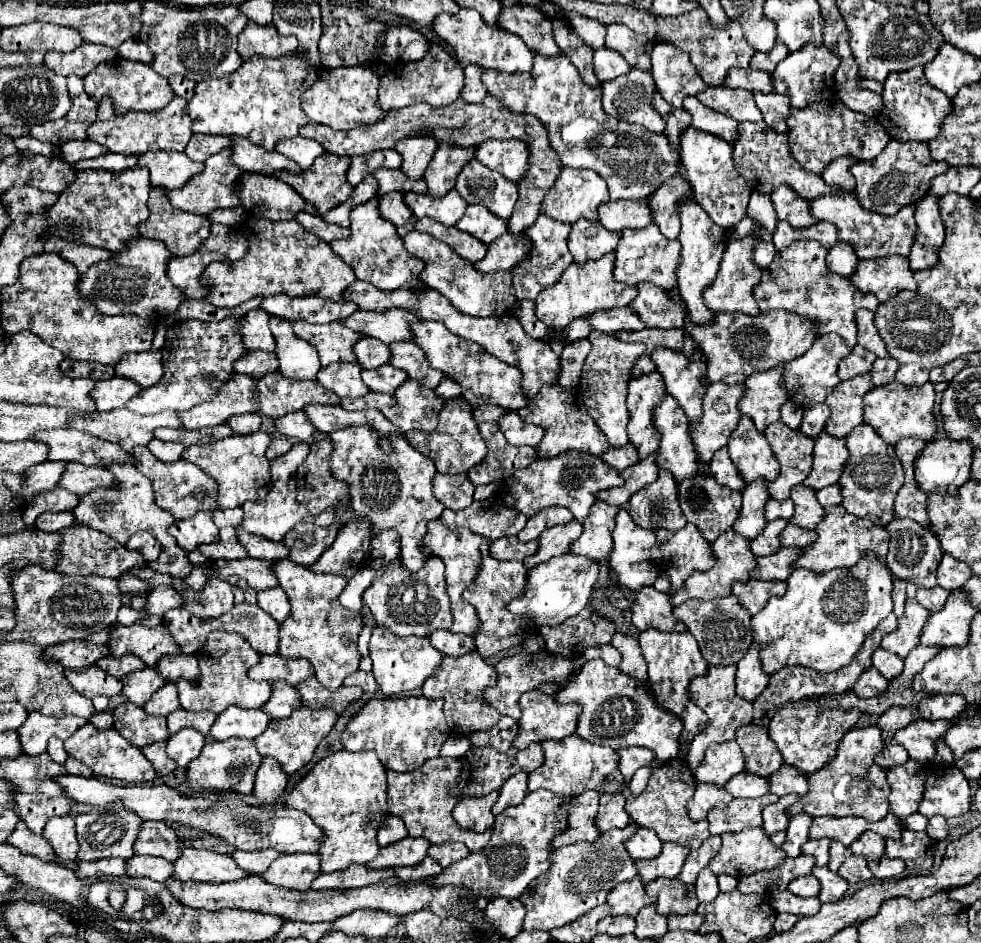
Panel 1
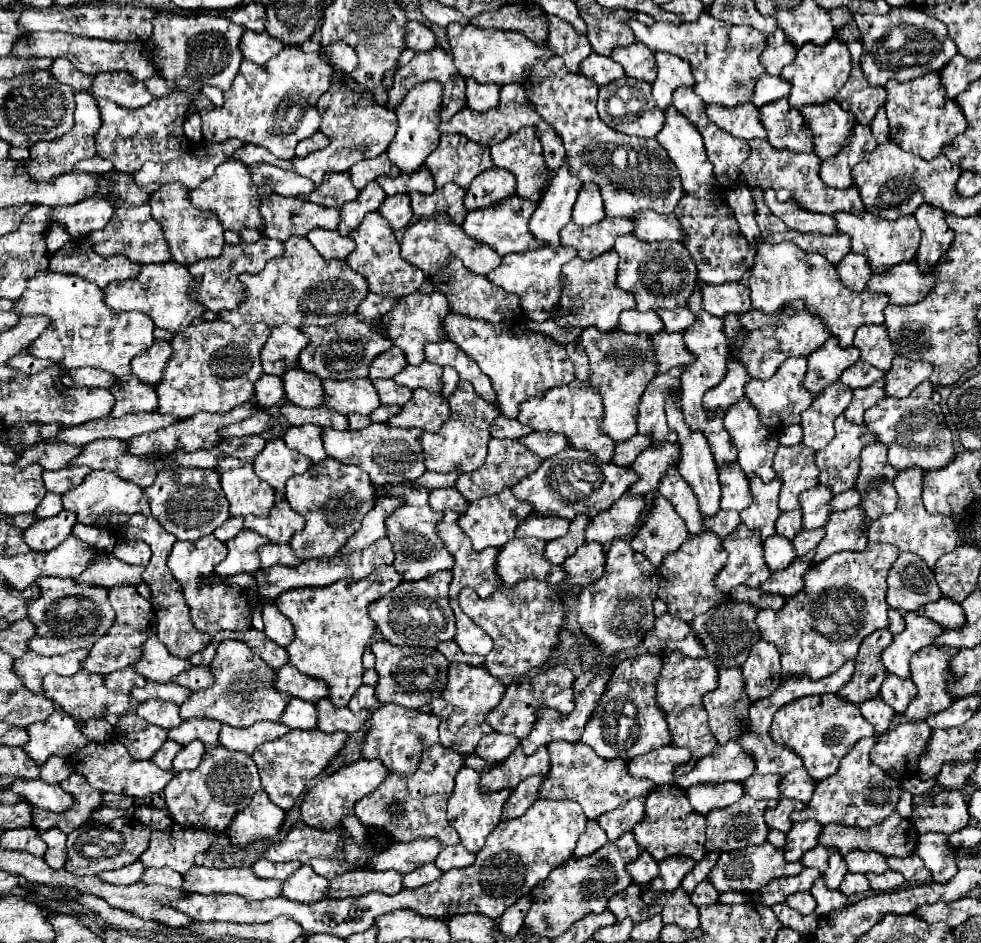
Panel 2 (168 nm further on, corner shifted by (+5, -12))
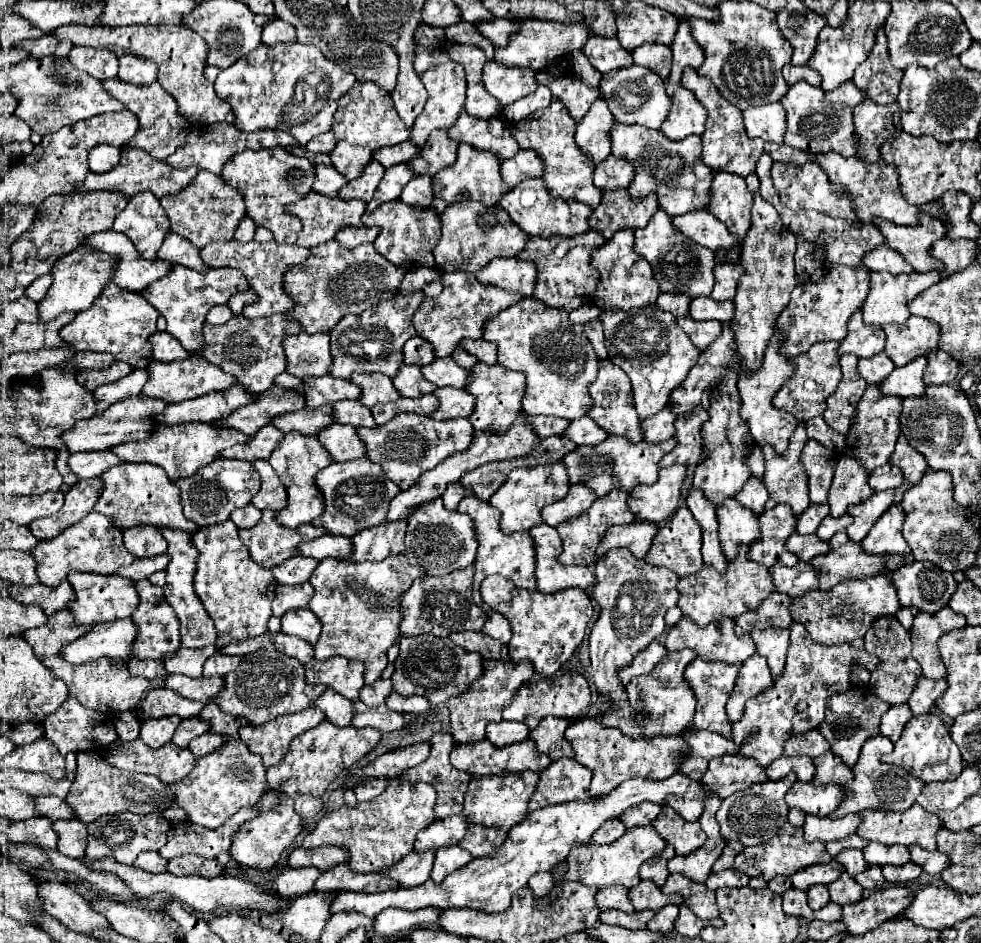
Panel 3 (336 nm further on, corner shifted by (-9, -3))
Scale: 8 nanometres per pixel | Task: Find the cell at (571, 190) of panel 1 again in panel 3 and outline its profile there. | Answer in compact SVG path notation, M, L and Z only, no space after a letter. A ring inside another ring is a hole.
M606 157L606 161L602 161L596 171L594 171L594 185L600 191L612 191L618 187L628 187L630 179L634 177L634 167L630 163L626 163L624 159L616 159L616 157Z

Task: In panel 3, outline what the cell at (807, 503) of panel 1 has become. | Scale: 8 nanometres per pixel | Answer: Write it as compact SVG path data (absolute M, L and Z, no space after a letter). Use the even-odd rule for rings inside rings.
M842 457L836 465L832 487L828 491L828 505L832 517L842 517L852 503L860 503L872 495L866 483L868 475L852 457Z

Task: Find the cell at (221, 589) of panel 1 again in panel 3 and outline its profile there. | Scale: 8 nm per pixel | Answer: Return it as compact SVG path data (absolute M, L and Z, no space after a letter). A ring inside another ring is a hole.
M168 527L162 529L162 535L168 539L168 555L170 555L170 563L166 567L166 585L164 589L164 597L166 601L174 607L178 619L180 619L180 635L182 635L182 645L184 647L206 647L210 643L216 643L218 635L214 629L214 621L208 617L206 609L202 607L198 595L194 593L192 587L192 577L196 571L196 557L198 551L190 545L190 535L186 535L186 531L170 531Z

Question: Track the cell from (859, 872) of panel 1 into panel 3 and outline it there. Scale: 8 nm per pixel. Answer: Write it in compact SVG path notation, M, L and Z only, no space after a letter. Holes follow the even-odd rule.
M870 865L866 871L858 873L854 879L856 879L864 889L880 889L880 887L886 883L886 879L882 877L882 871L880 871L878 865Z

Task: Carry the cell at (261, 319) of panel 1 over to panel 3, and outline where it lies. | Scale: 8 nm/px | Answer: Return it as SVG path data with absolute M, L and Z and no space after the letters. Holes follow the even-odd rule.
M298 333L282 339L286 351L286 371L296 377L320 377L330 367L330 335Z

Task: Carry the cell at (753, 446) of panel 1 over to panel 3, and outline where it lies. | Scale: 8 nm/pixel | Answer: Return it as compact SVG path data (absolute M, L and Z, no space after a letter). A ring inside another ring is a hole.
M776 331L776 335L770 339L770 345L766 349L762 369L754 375L740 375L738 391L740 391L740 415L748 423L756 445L758 447L770 445L778 455L782 455L790 443L790 435L794 433L794 427L798 427L798 419L794 419L794 415L790 415L786 411L776 409L772 403L780 385L792 375L792 365L788 363L788 359L778 355L778 349L780 349L778 341L780 341L780 335Z

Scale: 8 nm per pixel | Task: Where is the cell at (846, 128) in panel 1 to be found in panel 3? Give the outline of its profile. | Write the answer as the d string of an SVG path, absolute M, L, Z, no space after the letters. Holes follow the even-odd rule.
M848 81L848 83L842 83L842 87L834 91L826 91L826 99L830 103L846 103L848 107L856 107L858 103L864 103L866 95L858 91L858 87L852 81Z

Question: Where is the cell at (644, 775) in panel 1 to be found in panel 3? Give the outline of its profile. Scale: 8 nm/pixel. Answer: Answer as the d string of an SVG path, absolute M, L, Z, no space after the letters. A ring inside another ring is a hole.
M652 825L646 827L632 827L626 829L622 839L610 843L610 845L578 845L570 849L570 855L566 857L566 871L564 877L558 879L556 883L564 881L580 881L590 887L596 887L598 891L602 887L610 885L622 885L622 887L636 887L640 883L638 869L646 859L656 857L662 849L666 847L666 841L656 833Z

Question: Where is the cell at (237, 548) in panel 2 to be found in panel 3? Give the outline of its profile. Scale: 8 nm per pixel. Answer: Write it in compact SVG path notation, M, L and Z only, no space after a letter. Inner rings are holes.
M262 511L262 519L256 527L242 529L240 539L250 551L250 559L260 567L272 569L280 565L284 559L296 555L296 547L302 541L312 541L316 537L326 535L324 529L316 529L314 525L306 523L296 529L284 527L274 521L274 511Z

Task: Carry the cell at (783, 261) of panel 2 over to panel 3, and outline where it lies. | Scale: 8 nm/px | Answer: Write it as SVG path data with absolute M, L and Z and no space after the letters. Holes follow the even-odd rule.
M938 271L930 273L906 273L906 275L890 275L890 273L870 273L870 291L868 297L862 303L864 323L866 325L886 325L886 323L904 323L910 317L908 301L914 299L914 295L922 293L930 285L938 283L940 275Z

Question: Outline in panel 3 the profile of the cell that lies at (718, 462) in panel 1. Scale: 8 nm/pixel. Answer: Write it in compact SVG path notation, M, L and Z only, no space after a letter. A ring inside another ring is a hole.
M750 477L746 487L742 487L742 491L738 491L738 495L734 497L738 503L742 503L744 507L752 509L756 515L760 515L764 511L764 503L768 501L768 491L762 483L762 479L758 477Z

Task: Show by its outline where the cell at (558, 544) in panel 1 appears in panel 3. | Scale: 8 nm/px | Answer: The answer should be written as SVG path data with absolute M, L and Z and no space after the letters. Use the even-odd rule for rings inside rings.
M610 491L608 495L596 499L596 503L588 509L586 515L580 515L576 519L560 523L556 529L562 537L564 549L558 555L558 561L564 565L590 565L590 563L594 563L594 551L596 551L604 531L612 525L626 525L626 523L634 521L634 515L630 513L630 509L626 505L628 495L630 495L628 491Z

